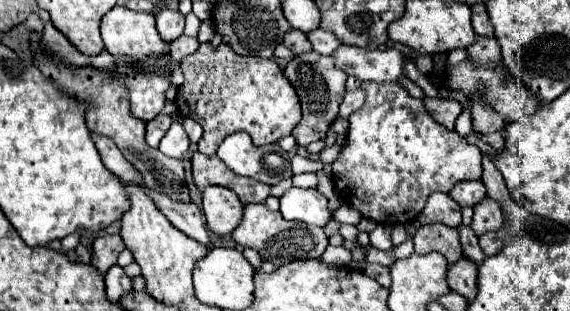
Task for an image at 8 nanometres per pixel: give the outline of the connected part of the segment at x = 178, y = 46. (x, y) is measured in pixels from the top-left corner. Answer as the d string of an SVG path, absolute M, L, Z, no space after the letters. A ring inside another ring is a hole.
M182 35L182 37L178 37L176 41L172 41L170 43L170 55L172 55L172 59L174 61L182 61L186 55L190 55L190 53L194 53L196 49L198 49L198 39L196 37L186 37L186 35Z

